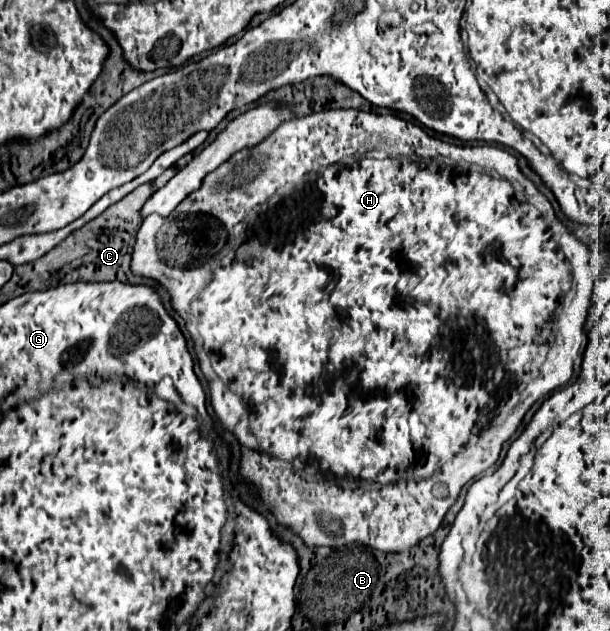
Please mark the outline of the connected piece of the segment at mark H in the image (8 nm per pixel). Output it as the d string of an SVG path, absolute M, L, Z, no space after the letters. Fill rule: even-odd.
M328 109L328 111L320 111L320 113L312 113L312 115L308 115L308 117L298 117L298 119L296 119L296 121L288 121L288 123L284 123L284 125L280 125L280 127L278 127L278 131L274 131L274 133L272 133L272 135L270 135L270 137L268 137L268 139L264 139L264 143L260 143L260 147L254 147L254 149L252 149L252 151L240 151L240 153L236 153L236 155L234 155L234 157L232 157L232 159L228 159L228 163L224 163L224 167L220 167L220 169L216 169L216 173L212 173L212 175L208 175L208 179L204 179L204 187L200 187L200 191L194 191L194 193L192 193L192 195L188 195L188 199L184 199L184 201L182 201L182 203L180 203L180 205L178 205L178 207L176 207L176 209L174 209L174 211L172 211L172 213L170 213L170 215L168 215L168 217L166 217L166 219L164 219L164 217L162 217L162 215L148 215L148 217L146 217L146 219L144 219L144 223L142 223L142 227L140 227L140 231L138 231L138 241L136 241L136 247L134 247L134 255L132 255L132 261L134 261L134 259L138 259L138 263L140 263L140 271L142 271L142 277L150 277L150 279L154 279L154 281L158 281L158 283L160 283L160 285L162 285L162 287L166 287L166 289L168 289L168 293L170 293L170 297L172 297L172 307L174 307L174 309L176 309L176 311L178 311L178 313L180 313L180 315L182 315L182 317L186 317L186 315L188 315L188 313L190 313L190 321L188 321L188 319L186 319L186 323L188 323L188 329L190 329L190 333L192 333L192 337L194 337L194 343L196 343L196 353L202 353L202 357L212 357L212 367L214 367L214 371L216 371L216 375L218 375L218 377L220 377L220 379L222 379L222 383L224 383L224 385L226 385L226 387L228 387L228 389L230 389L230 391L232 391L232 393L236 393L236 395L238 395L238 397L240 397L240 403L242 403L242 409L244 409L244 411L242 411L242 409L240 409L240 413L234 413L234 415L232 415L232 413L230 413L230 415L228 415L228 413L226 413L226 409L224 409L224 413L222 413L222 409L220 409L220 405L216 405L216 407L218 407L218 409L216 409L216 411L218 411L218 417L220 417L220 421L222 421L222 425L224 425L224 427L226 427L226 429L230 429L230 431L232 431L232 433L234 433L234 435L236 435L236 437L238 437L238 441L240 441L240 449L242 449L242 465L240 465L240 475L242 475L242 477L244 477L244 479L248 479L248 481L252 481L252 483L254 483L254 485L256 485L256 487L260 487L260 495L262 495L262 499L264 499L264 503L266 503L266 505L268 505L268 507L270 507L270 509L272 509L272 513L274 513L274 517L276 517L276 519L278 519L278 523L282 523L282 525L288 525L288 527L292 527L292 529L294 529L294 531L296 531L296 533L298 533L298 535L300 535L300 537L302 537L302 539L304 539L304 543L306 543L306 545L308 545L308 547L342 547L342 545L348 545L348 543L362 543L362 545L366 545L366 547L372 547L372 549L374 549L374 551L384 551L384 553L390 553L390 551L404 551L404 549L410 549L410 547L414 547L414 545L416 545L416 543L418 543L418 541L420 541L420 539L424 539L424 537L428 537L428 535L430 535L430 533L434 533L434 531L436 531L436 529L438 529L438 527L440 527L440 523L442 523L442 519L444 519L444 515L446 515L446 511L448 511L448 509L450 509L450 507L452 507L452 505L454 505L454 503L456 503L456 499L458 499L458 493L460 493L460 491L462 491L462 487L464 487L464 485L466 485L466 483L468 483L468 481L472 481L472 479L474 479L474 477L476 477L476 475L480 475L480 473L484 473L484 471L486 471L486 469L490 469L490 467L492 467L492 465L494 465L494 463L496 463L496 461L498 461L498 455L500 455L500 449L502 449L502 443L504 443L504 441L508 441L508 439L510 439L510 437L512 437L512 435L514 435L514 433L516 433L516 429L518 429L518 425L520 425L520 421L522 421L522 417L524 417L524 413L518 413L518 411L522 411L522 409L528 409L528 407L530 407L530 405L532 405L532 403L534 403L534 401L536 401L536 399L540 399L540 398L542 398L542 397L544 397L544 396L545 396L545 395L546 395L546 394L549 394L549 393L551 393L551 392L552 392L552 391L554 391L554 390L556 390L556 389L557 389L557 388L559 388L559 387L561 387L561 386L559 386L559 379L550 379L550 380L551 380L551 381L552 381L552 384L553 384L553 387L552 387L552 386L551 386L551 390L550 390L550 389L548 389L548 388L547 388L547 384L549 384L549 382L544 382L544 384L546 384L546 387L543 387L543 385L540 385L540 386L539 386L539 387L538 387L538 388L542 388L542 390L539 390L539 391L542 391L542 394L544 394L544 395L543 395L543 396L539 396L539 394L538 394L538 397L537 397L537 396L536 396L536 397L530 397L530 393L528 393L528 397L526 397L526 395L524 395L524 397L522 397L522 395L520 395L520 403L516 403L516 407L510 407L510 409L508 409L508 405L506 405L506 403L512 403L512 399L516 399L516 397L518 397L518 393L522 393L522 391L524 391L524 387L526 387L526 385L528 385L528 383L532 383L532 384L533 384L533 385L537 385L537 384L543 384L543 383L539 383L539 382L541 382L541 381L542 381L542 380L544 380L544 379L542 379L542 378L537 378L537 377L536 377L536 375L538 375L538 369L540 369L540 365L542 365L542 363L544 363L544 359L546 359L546 353L548 353L548 337L550 337L550 333L552 333L552 327L550 327L550 317L552 317L552 313L554 313L554 309L556 309L556 305L558 305L558 297L560 297L560 295L562 295L562 293L566 293L566 291L568 291L568 289L570 289L570 281L572 281L572 269L570 269L570 263L568 263L568 261L566 261L566 257L564 257L564 253L562 253L562 249L560 249L560 245L558 245L558 237L560 237L560 233L564 233L564 229L562 229L562 223L560 223L560 221L558 221L558 225L556 225L556 229L554 229L554 227L548 227L548 223L544 223L544 219L542 219L542 215L540 215L540 211L538 211L538 209L536 209L536 207L534 207L534 205L532 205L532 195L534 195L534 193L538 193L538 189L536 189L536 187L534 187L534 183L532 183L532 181L530 181L530 179L528 179L528 177L524 177L524 175L522 175L522 173L520 173L520 169L519 169L519 167L518 167L518 160L517 160L517 158L516 158L516 157L515 157L515 156L513 156L513 155L511 155L511 154L510 154L510 153L509 153L509 152L508 152L508 151L507 151L507 150L504 150L504 149L502 149L502 148L500 148L500 147L498 147L498 146L496 146L496 145L487 145L487 144L484 144L484 145L481 145L481 146L480 146L480 147L458 147L458 145L454 145L454 143L444 143L444 141L440 141L440 139L439 139L439 138L437 138L437 137L436 137L436 136L432 136L432 135L429 135L429 134L428 134L428 133L427 133L427 132L426 132L426 130L424 130L424 129L423 129L423 128L422 128L422 127L420 127L420 126L417 126L417 125L415 125L415 124L414 124L414 123L410 123L410 121L404 121L404 119L402 119L402 118L400 118L400 117L399 117L399 116L398 116L398 115L397 115L397 114L395 114L395 113L393 113L393 114L388 114L388 115L380 115L380 114L379 114L379 115L376 115L376 114L375 114L375 113L372 113L372 112L364 112L364 111L359 111L359 110L354 110L354 109L340 109L340 111L336 111L336 109ZM376 151L378 151L378 153L380 153L380 151L382 151L382 159L372 159L372 157L364 157L364 155L372 155L372 153L376 153ZM344 159L352 159L352 163L350 163L350 165L344 165ZM242 221L244 221L244 233L246 233L246 239L244 239L244 241L242 241L242 243L240 243L240 245L238 245L238 247L236 247L236 245L234 245L234 247L232 247L232 249L230 249L230 253L228 253L228 255L226 255L226 257L222 257L222 259L220 259L220 263L218 263L218 271L214 271L214 283L212 283L212 285L208 285L208 283L210 283L210 281L212 281L212 265L214 265L214 261L216 261L216 259L214 259L214 257L216 257L216 255L218 255L218 253L220 253L220 251L222 251L222 247L224 247L224 245L226 245L226 241L228 241L228 235L230 235L230 229L234 229L234 227L236 227L236 225L238 225L238 223L242 223ZM174 233L176 233L176 247L160 247L160 241L158 241L158 239L160 239L160 235L164 235L164 239L166 239L166 237L170 237L170 243L172 243L172 235L174 235ZM484 319L490 319L490 327L492 327L492 335L490 335L490 333L488 333L488 329L490 329L490 327L484 327ZM496 343L500 343L500 353L498 353L498 355L500 355L500 357L498 357L498 363L496 363ZM494 377L496 377L496 379L500 379L500 385L494 385Z

